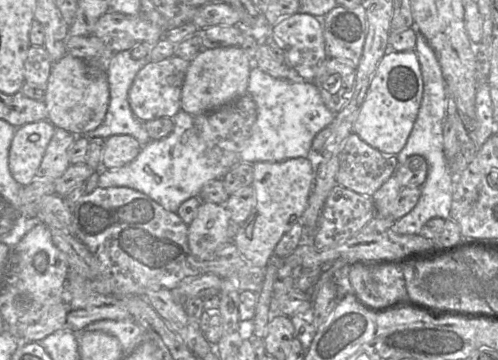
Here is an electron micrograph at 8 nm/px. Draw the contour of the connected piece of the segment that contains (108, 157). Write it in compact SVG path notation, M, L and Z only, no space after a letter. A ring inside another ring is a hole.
M112 135L105 141L102 155L103 169L120 168L132 162L142 146L131 135Z

